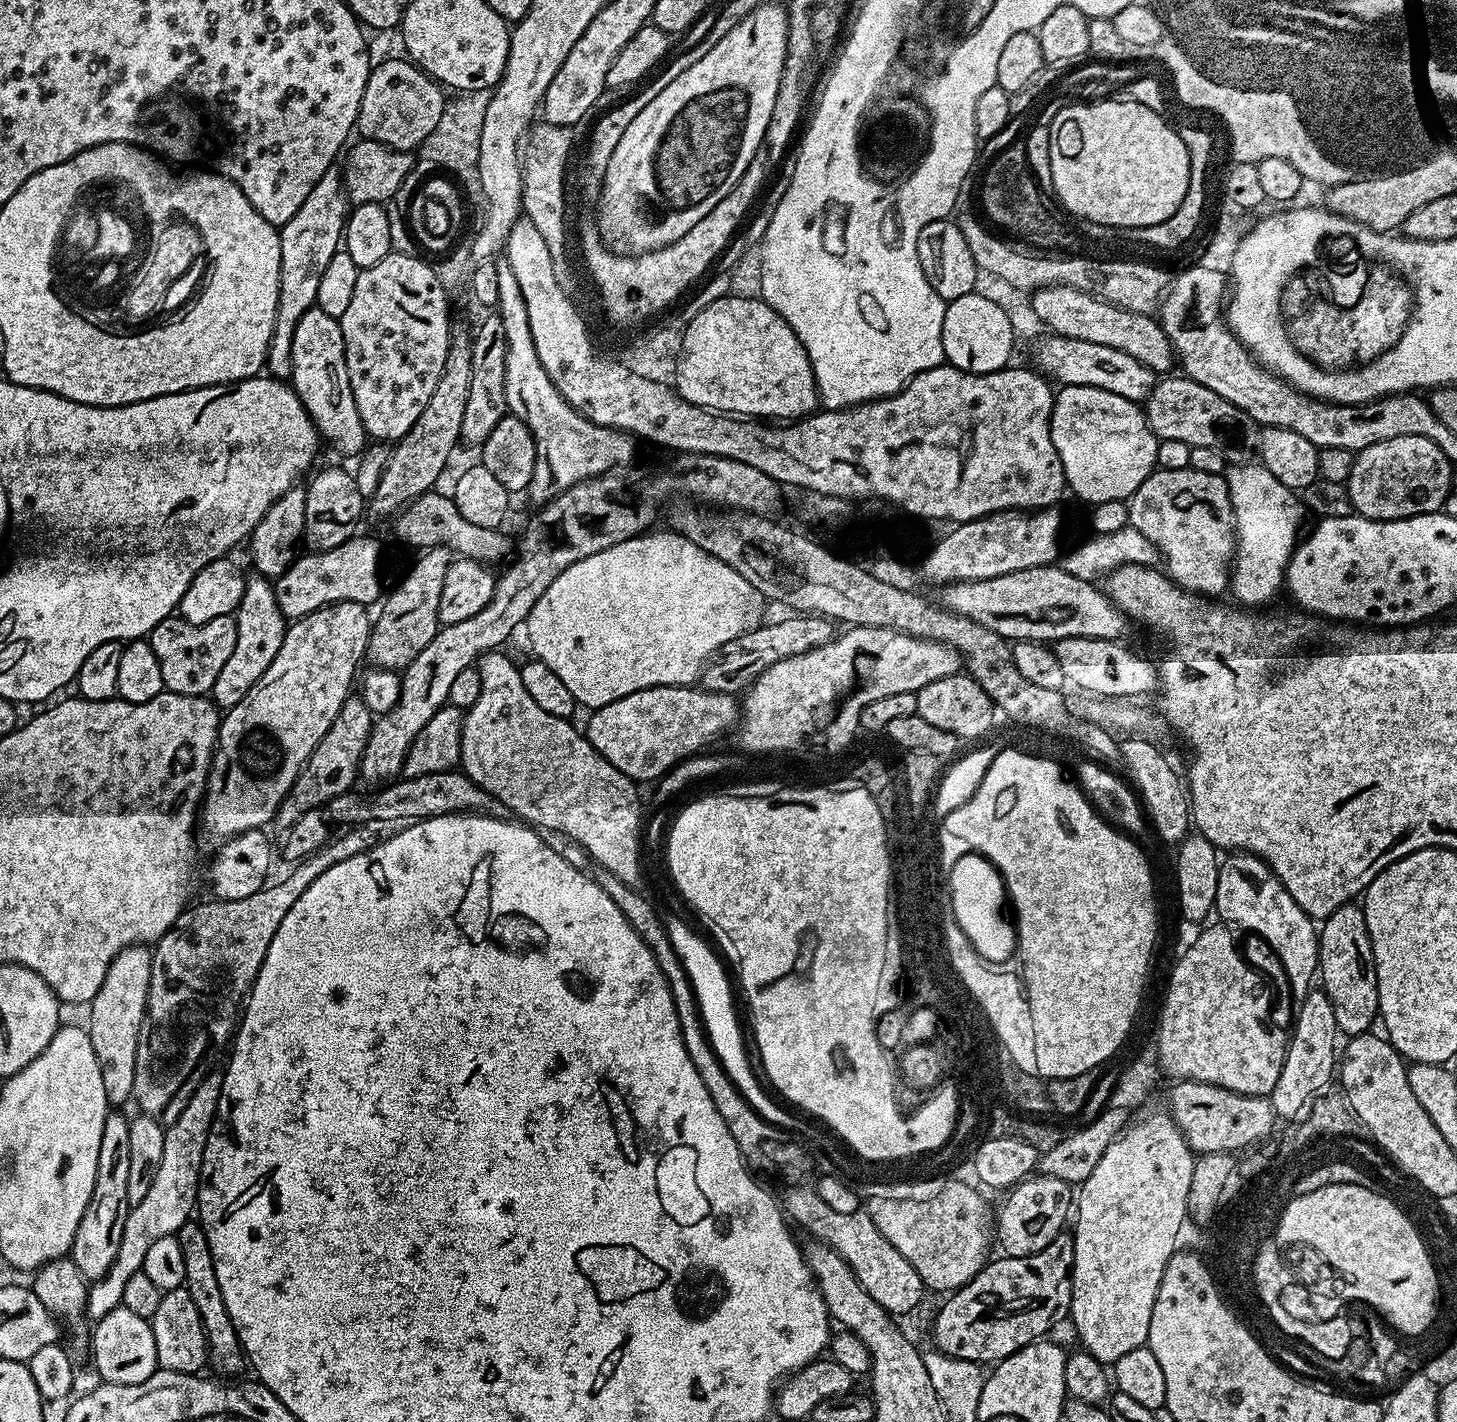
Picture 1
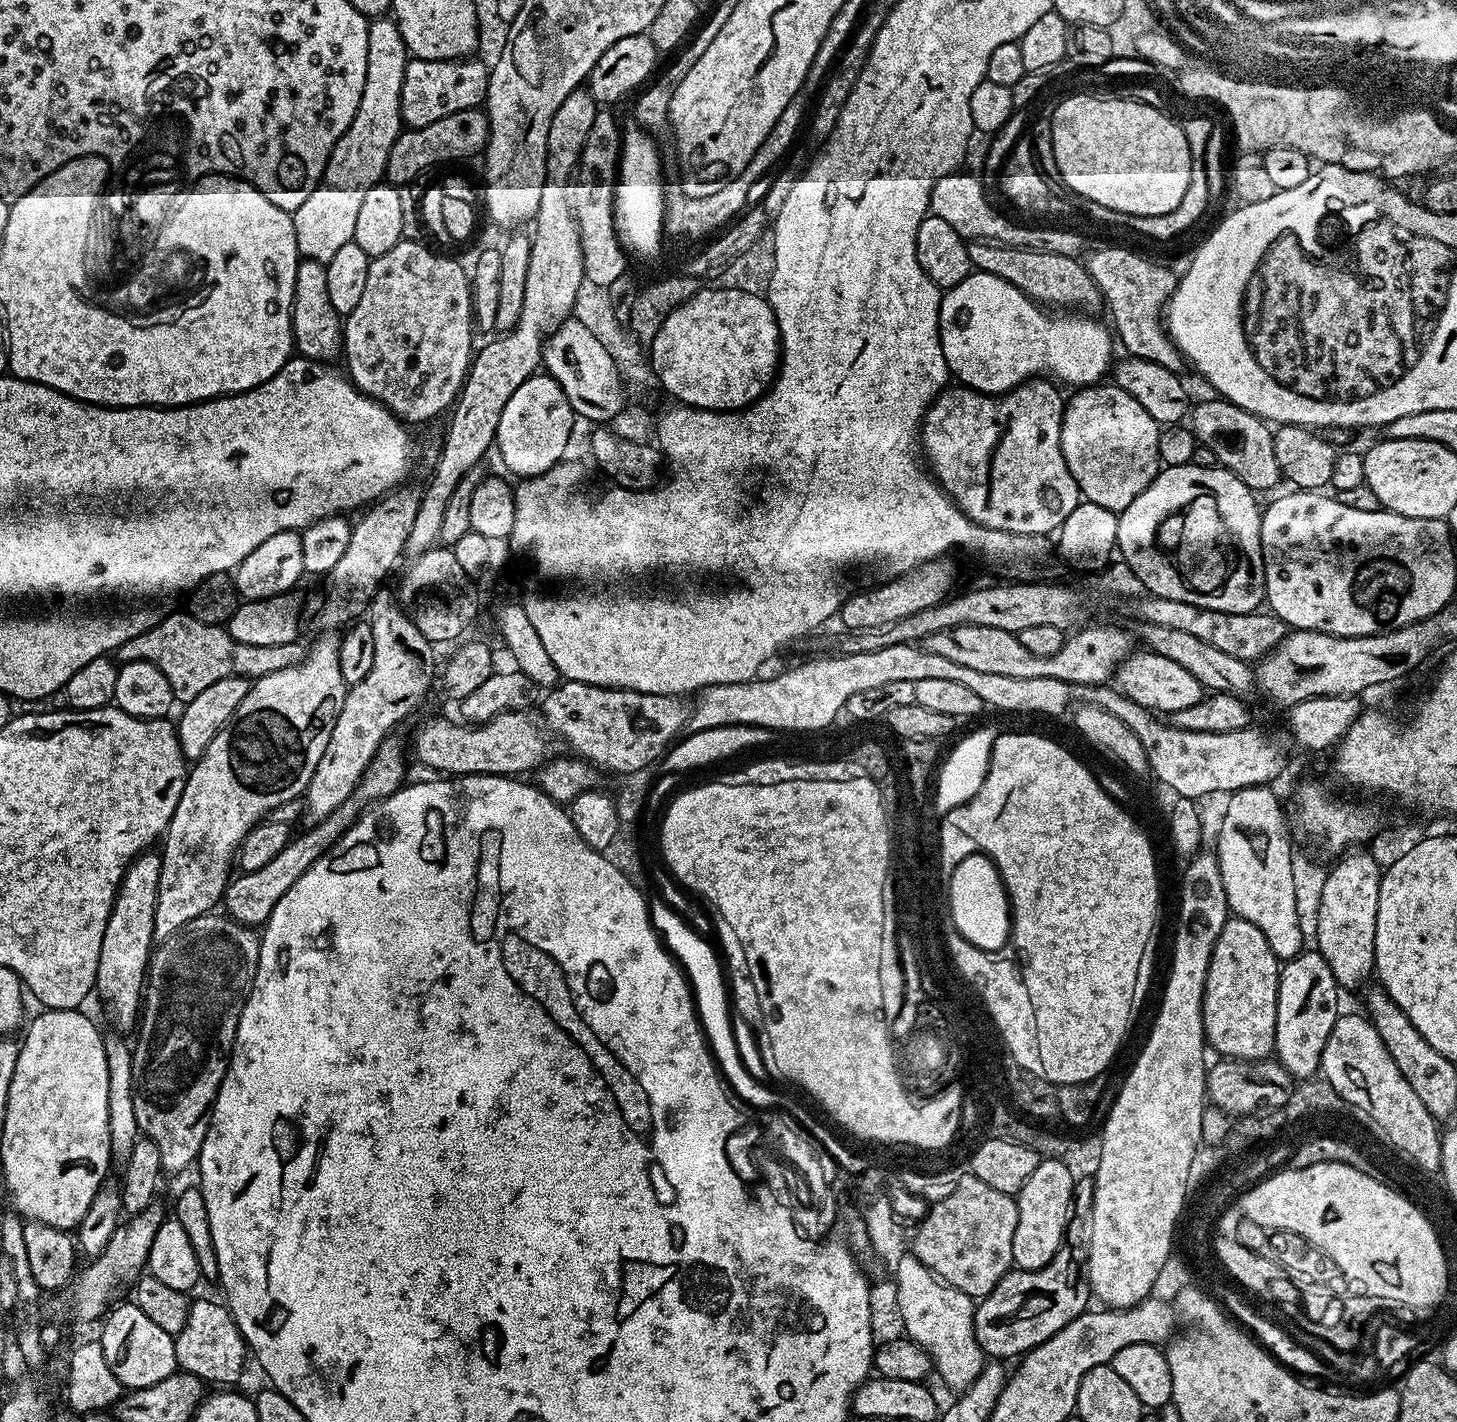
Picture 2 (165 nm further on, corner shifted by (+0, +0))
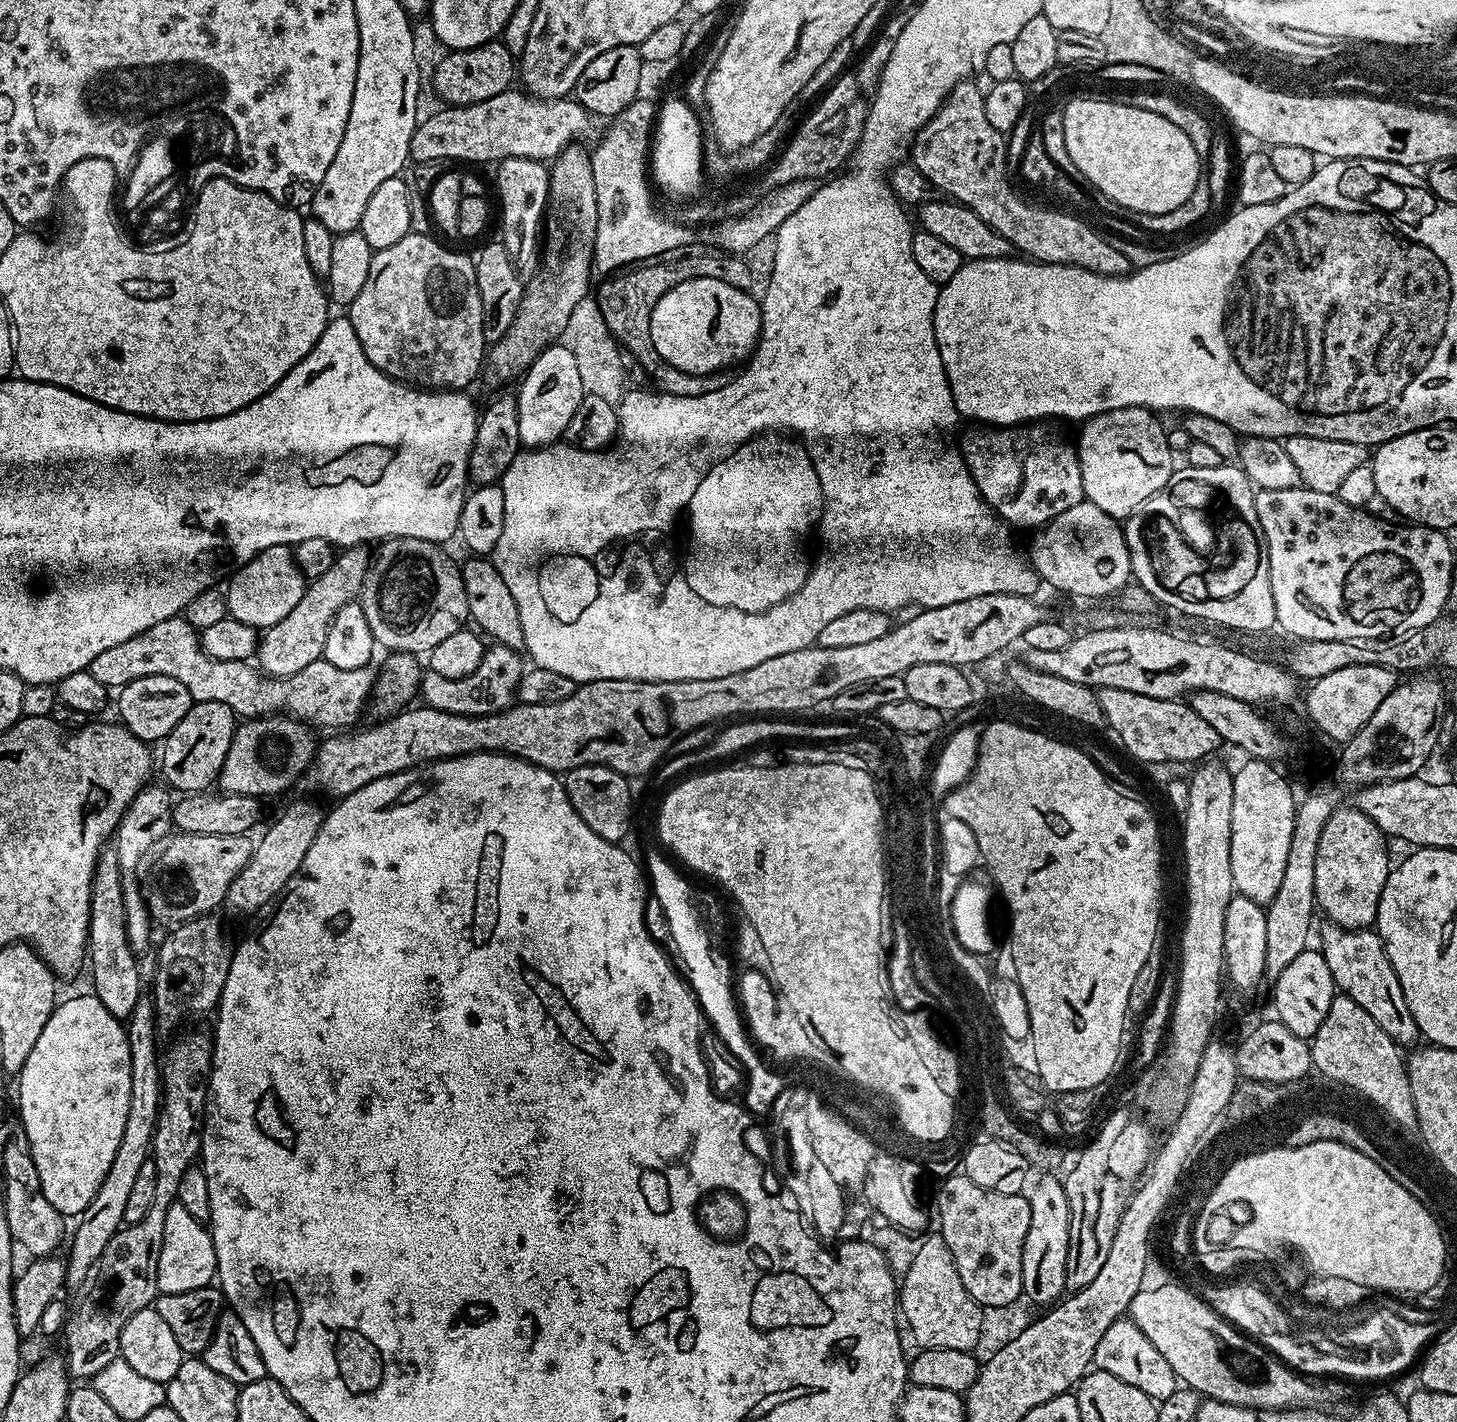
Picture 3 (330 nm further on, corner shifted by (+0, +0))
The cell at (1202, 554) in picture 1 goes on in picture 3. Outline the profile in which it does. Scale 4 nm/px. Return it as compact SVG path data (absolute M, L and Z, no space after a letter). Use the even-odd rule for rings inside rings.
M1225 462L1214 466L1214 470L1198 470L1197 468L1190 468L1187 466L1177 467L1172 473L1172 477L1166 482L1166 486L1162 486L1162 490L1158 490L1158 494L1151 496L1144 505L1141 506L1134 515L1128 517L1123 521L1122 527L1124 529L1124 537L1126 538L1126 546L1128 547L1128 553L1130 554L1130 566L1132 567L1132 574L1135 583L1141 584L1153 598L1156 599L1157 605L1164 605L1168 608L1172 608L1174 611L1179 612L1184 616L1193 616L1196 620L1209 620L1212 624L1221 624L1224 628L1233 628L1236 632L1268 632L1271 628L1277 627L1276 611L1274 610L1274 594L1272 593L1272 587L1270 586L1270 562L1262 562L1260 566L1260 574L1246 586L1244 592L1240 592L1234 600L1228 600L1228 602L1212 602L1212 604L1186 604L1184 600L1164 592L1156 580L1154 580L1154 574L1150 570L1150 564L1148 564L1148 558L1146 558L1146 552L1144 552L1144 546L1142 546L1142 540L1140 540L1140 534L1138 534L1138 528L1140 528L1140 518L1138 514L1144 514L1144 512L1150 512L1150 510L1164 510L1164 500L1162 498L1170 498L1168 502L1174 502L1178 504L1184 504L1188 506L1188 502L1202 498L1204 494L1204 484L1208 486L1220 486L1228 498L1234 502L1234 506L1244 514L1244 518L1254 526L1254 528L1260 528L1258 522L1258 510L1256 509L1256 492L1254 486L1246 478L1246 474L1235 463Z

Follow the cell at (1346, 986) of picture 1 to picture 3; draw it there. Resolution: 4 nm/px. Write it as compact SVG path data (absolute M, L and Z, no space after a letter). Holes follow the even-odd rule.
M1341 806L1333 812L1332 817L1326 822L1326 826L1322 826L1322 834L1318 838L1318 858L1314 858L1314 890L1316 891L1316 903L1319 911L1325 912L1327 919L1338 927L1346 929L1367 929L1376 923L1376 911L1378 910L1378 902L1382 898L1382 890L1386 886L1386 878L1390 871L1388 863L1387 839L1378 826L1374 826L1374 822L1370 822L1370 818L1366 818L1366 814L1359 812L1355 806Z

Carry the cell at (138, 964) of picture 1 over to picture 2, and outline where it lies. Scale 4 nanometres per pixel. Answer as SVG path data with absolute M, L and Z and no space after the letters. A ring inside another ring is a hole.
M159 851L141 852L124 872L116 900L112 903L106 934L102 934L102 954L98 958L95 991L108 1007L111 1026L117 1033L128 1034L138 1024L148 966L154 951L154 910L158 906L160 881Z

